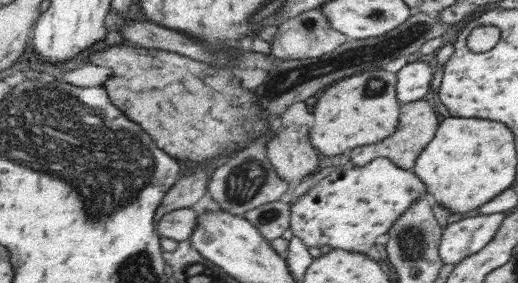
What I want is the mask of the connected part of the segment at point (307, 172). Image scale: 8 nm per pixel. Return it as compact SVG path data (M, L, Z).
M288 126L266 142L267 155L278 175L289 183L298 185L320 169L320 157L310 143L310 129Z

